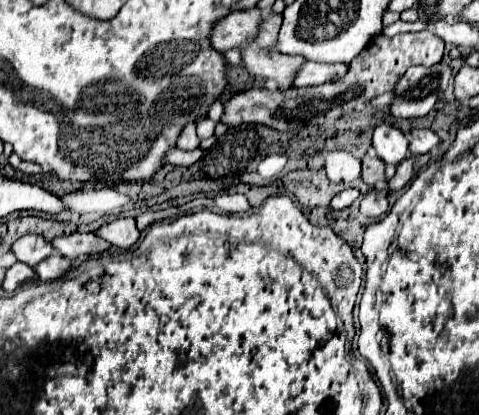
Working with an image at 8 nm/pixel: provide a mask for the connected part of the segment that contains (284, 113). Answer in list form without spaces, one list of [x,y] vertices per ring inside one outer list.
[[[424,29],[420,33],[404,33],[396,37],[376,35],[366,49],[348,65],[348,73],[336,81],[328,81],[316,87],[290,87],[284,91],[268,91],[264,87],[252,87],[232,95],[224,103],[222,123],[228,127],[238,127],[242,123],[266,125],[276,131],[292,131],[298,133],[306,125],[314,125],[314,121],[326,121],[332,115],[344,115],[366,105],[372,97],[392,91],[398,83],[398,77],[406,73],[412,65],[436,65],[444,57],[444,41],[434,37],[432,29]]]

